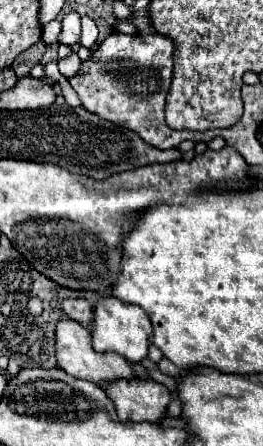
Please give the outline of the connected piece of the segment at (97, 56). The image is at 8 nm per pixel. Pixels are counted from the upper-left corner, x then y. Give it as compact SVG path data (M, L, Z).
M113 30L111 36L95 46L93 56L81 64L81 72L69 78L69 84L89 112L141 134L155 148L177 148L183 140L209 142L217 138L215 132L177 132L165 124L165 98L173 80L173 54L175 44L167 36L125 36Z

